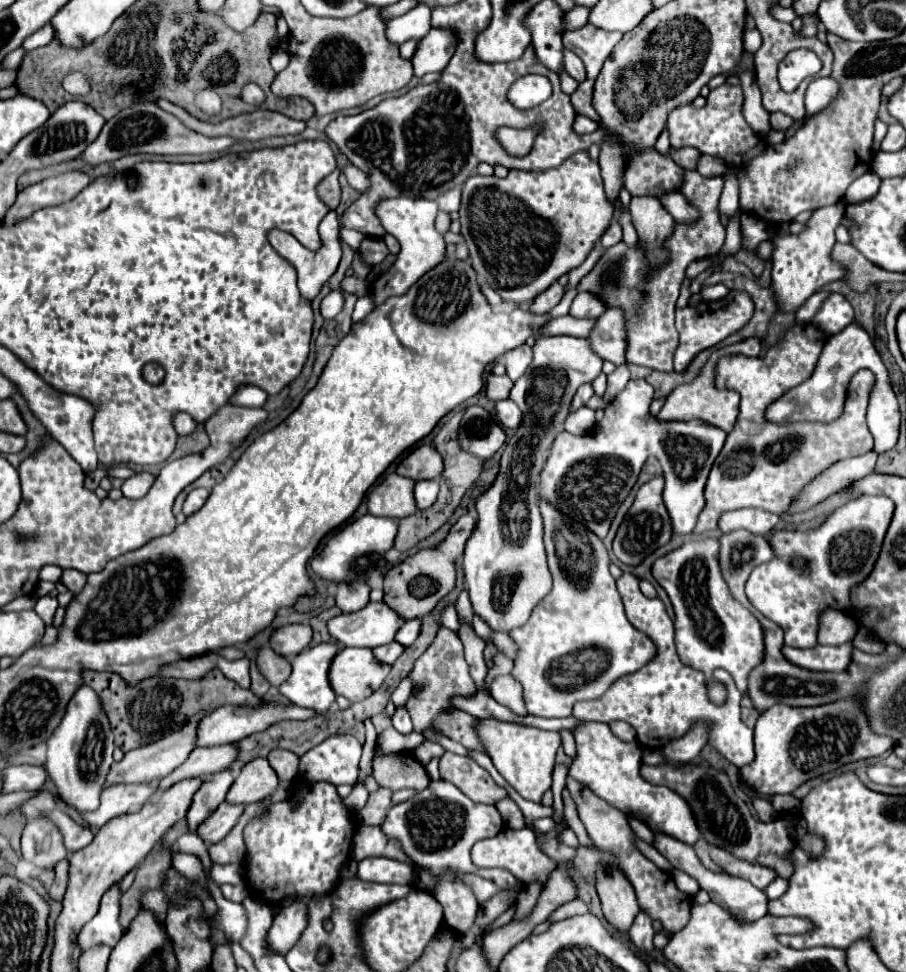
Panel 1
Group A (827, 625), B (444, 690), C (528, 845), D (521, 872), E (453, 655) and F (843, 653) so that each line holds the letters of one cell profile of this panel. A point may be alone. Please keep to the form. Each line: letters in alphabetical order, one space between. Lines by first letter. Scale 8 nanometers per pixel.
A
B E
C D
F

